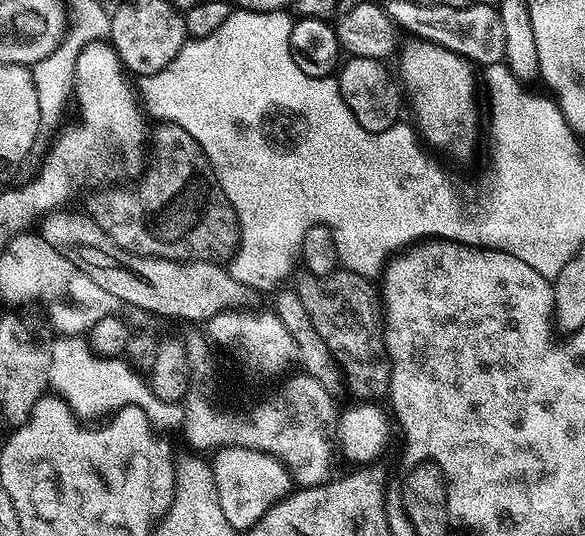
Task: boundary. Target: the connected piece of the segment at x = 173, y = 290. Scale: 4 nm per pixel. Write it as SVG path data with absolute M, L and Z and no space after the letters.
M56 212L50 215L41 226L41 237L50 246L57 248L65 260L77 264L93 284L105 288L109 296L113 296L124 307L132 306L135 310L144 310L147 314L156 314L159 318L180 318L183 322L199 322L205 324L213 316L217 316L223 310L243 308L253 298L252 291L247 287L237 284L233 280L230 271L217 262L178 262L177 260L165 260L164 258L150 258L129 252L118 246L115 241L100 228L94 217L86 218L85 215L63 214L67 212Z

